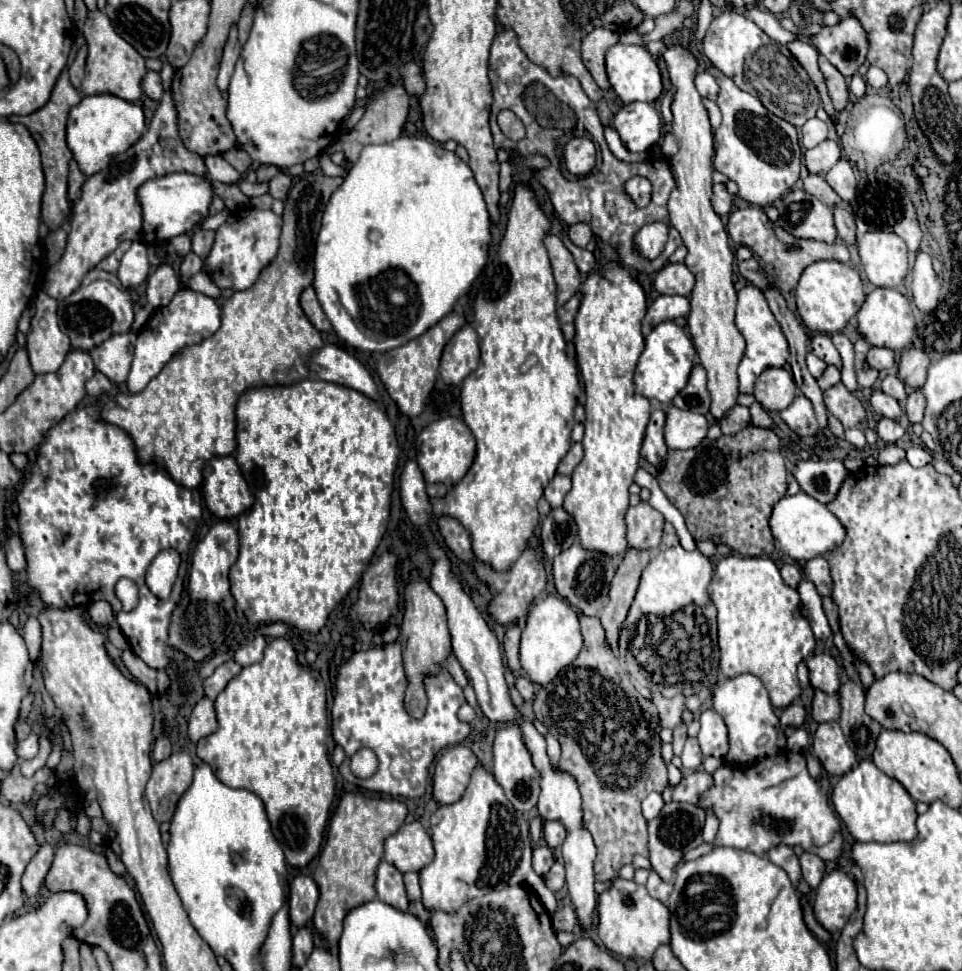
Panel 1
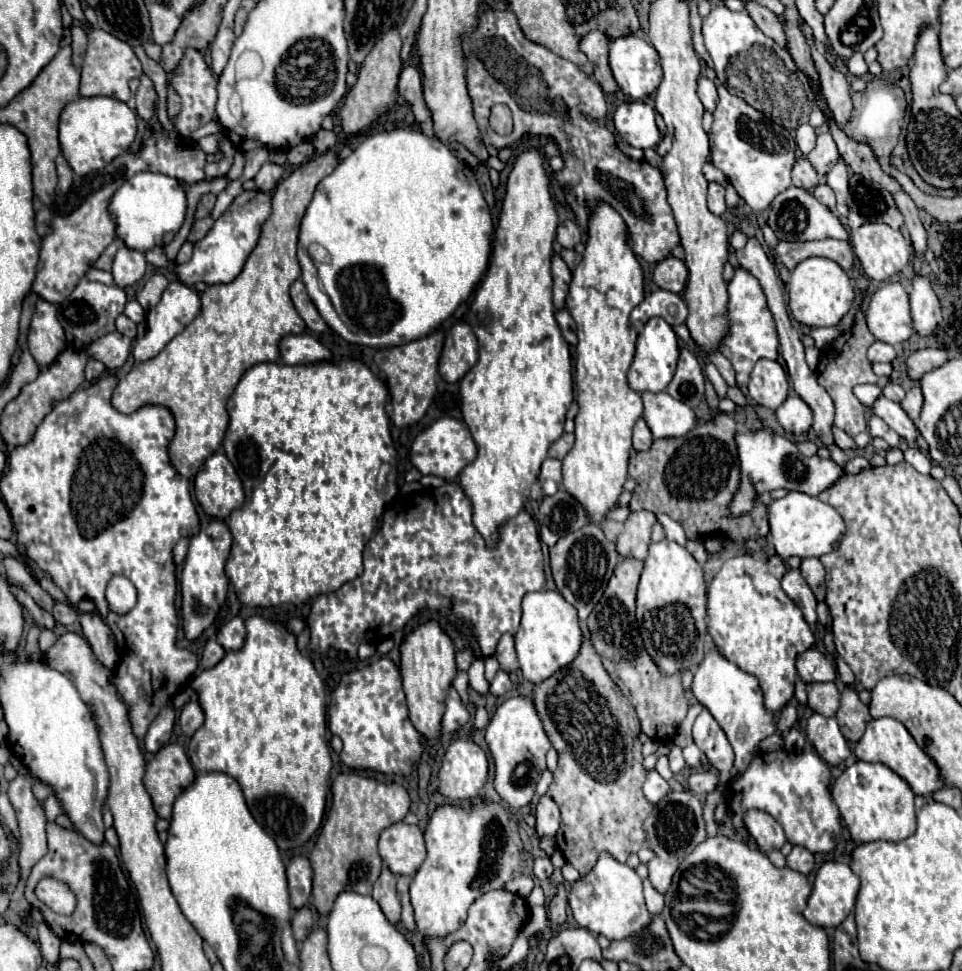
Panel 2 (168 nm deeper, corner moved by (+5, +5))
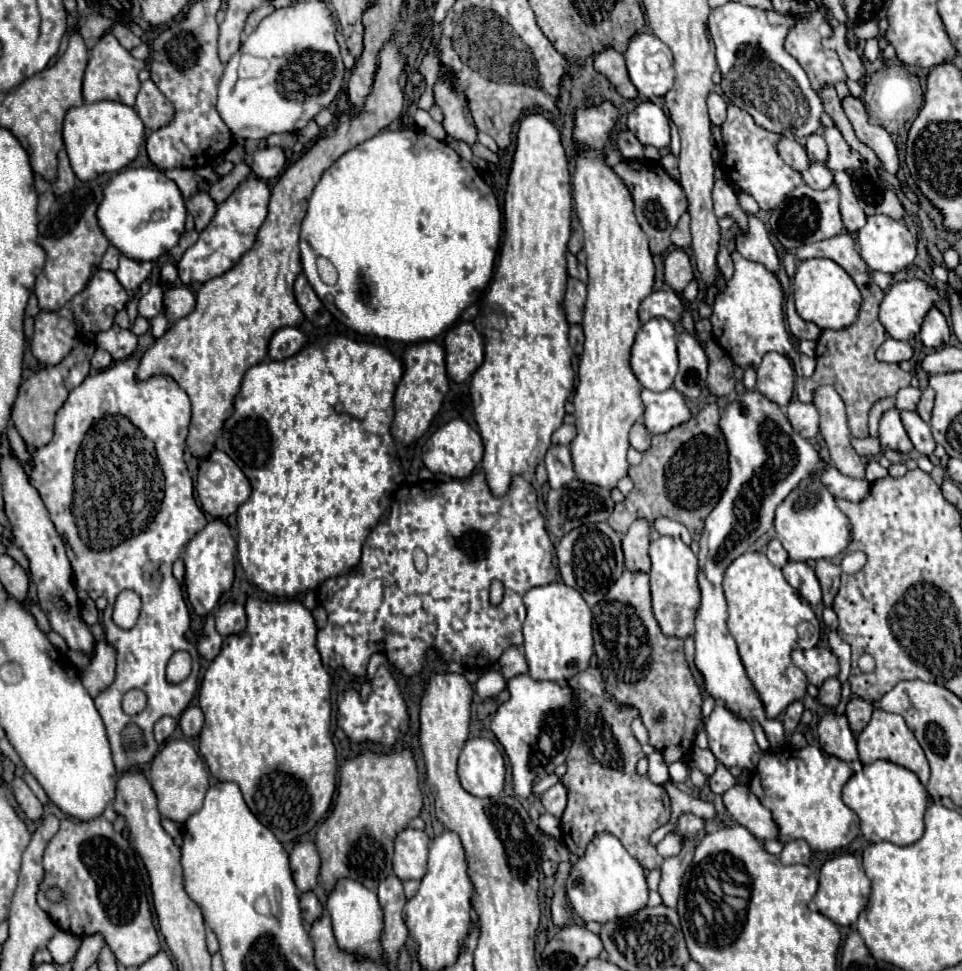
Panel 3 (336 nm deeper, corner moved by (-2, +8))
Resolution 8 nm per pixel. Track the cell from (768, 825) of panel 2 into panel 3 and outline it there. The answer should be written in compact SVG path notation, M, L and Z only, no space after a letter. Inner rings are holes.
M733 786L723 794L729 814L759 840L777 840L779 826L773 814L757 800L749 786Z

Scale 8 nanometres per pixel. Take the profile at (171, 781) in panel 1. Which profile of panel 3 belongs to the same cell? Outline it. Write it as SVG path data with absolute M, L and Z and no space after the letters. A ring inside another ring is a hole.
M171 740L163 746L163 750L155 754L149 780L157 794L157 806L161 816L173 822L185 822L193 812L197 812L203 806L203 798L209 788L207 766L187 740Z

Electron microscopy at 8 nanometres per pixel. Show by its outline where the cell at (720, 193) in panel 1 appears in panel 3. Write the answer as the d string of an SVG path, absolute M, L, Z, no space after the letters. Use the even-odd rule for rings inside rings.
M715 180L713 204L715 204L717 218L723 218L723 216L731 214L735 218L735 222L739 224L739 228L744 232L747 230L747 214L739 210L739 206L737 206L737 194L735 194L735 190L731 188L731 184L727 180Z

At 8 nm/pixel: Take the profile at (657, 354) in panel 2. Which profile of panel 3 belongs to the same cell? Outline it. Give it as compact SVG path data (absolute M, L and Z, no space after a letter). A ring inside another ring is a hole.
M651 318L647 324L641 326L633 350L631 350L631 368L643 388L653 392L663 392L673 386L673 378L677 372L677 330L665 318Z

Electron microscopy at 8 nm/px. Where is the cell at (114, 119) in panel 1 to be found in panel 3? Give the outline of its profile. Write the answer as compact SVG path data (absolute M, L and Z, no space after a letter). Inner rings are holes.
M101 100L71 108L65 114L63 140L75 176L79 180L93 180L99 174L121 170L131 160L135 160L145 140L145 126L135 108L113 100Z

